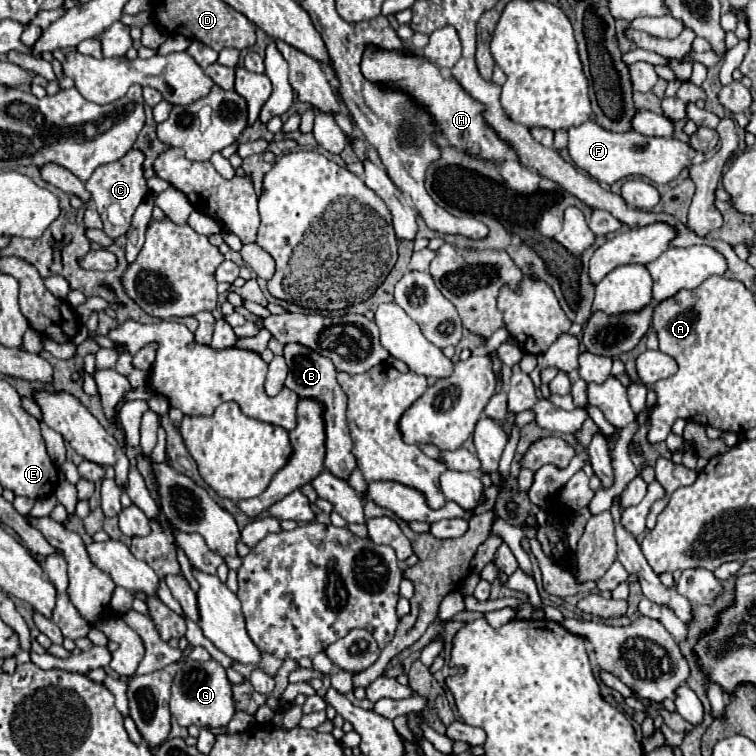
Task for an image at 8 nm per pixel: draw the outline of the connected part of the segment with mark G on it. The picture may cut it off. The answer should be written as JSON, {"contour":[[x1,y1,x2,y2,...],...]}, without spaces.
{"contour":[[208,659,204,663,186,661,184,667,174,675,170,713,182,727,226,727,236,713,232,683,226,677,226,669,216,659]]}

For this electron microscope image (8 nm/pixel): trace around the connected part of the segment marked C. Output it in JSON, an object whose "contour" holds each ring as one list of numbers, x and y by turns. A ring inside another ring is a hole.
{"contour":[[132,149,122,159,98,167,94,171,94,175,86,181,86,189,92,193,92,201,96,203,96,209,102,217,104,233,112,239,126,235,138,203,148,195,144,171,142,171,142,161,144,161,144,155,136,149]]}

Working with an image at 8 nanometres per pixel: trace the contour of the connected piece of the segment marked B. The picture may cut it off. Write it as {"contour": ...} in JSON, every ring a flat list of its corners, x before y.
{"contour":[[290,343,284,347,284,359,290,369,284,385,292,389,300,399,312,399,324,405,324,431,326,431,324,467,338,479,348,479,352,469,356,467,356,459,352,455,352,439,346,423,346,393,336,383,336,367,332,365,330,359,298,343]]}

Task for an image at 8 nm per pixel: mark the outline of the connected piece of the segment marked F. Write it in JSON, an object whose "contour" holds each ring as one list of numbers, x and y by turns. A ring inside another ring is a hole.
{"contour":[[586,121,580,127,572,127,568,131,568,137,570,137,568,151,572,161,580,169,588,171,596,181,608,183,608,185,628,175,642,175,650,179,652,183,662,185,662,183,674,181,684,167,688,169,704,161,704,153,692,149,690,143,678,141,674,137,644,137,636,131,612,133,602,129,594,121]]}

